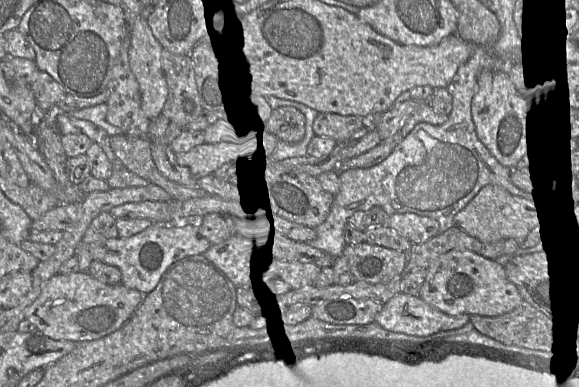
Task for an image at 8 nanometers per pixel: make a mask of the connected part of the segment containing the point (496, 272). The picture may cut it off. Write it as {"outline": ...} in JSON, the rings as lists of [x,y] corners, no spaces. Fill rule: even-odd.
{"outline":[[[470,250],[446,252],[432,261],[426,270],[419,296],[449,315],[497,316],[513,310],[523,301],[500,262]]]}

